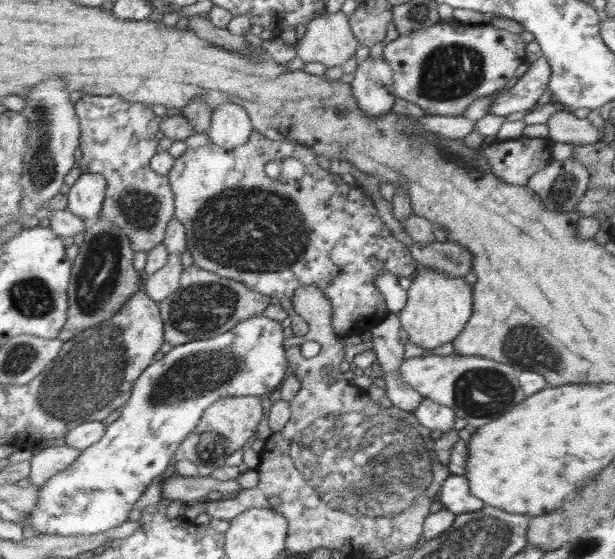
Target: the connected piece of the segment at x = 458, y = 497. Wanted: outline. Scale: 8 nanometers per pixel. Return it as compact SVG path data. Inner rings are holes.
M448 474L441 485L437 499L443 509L454 514L478 511L485 503L469 492L469 481L465 475Z

